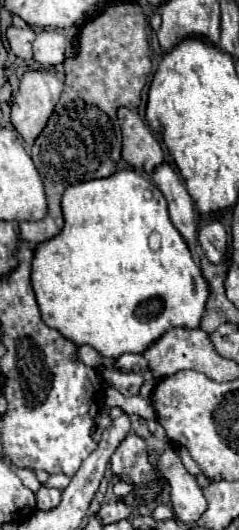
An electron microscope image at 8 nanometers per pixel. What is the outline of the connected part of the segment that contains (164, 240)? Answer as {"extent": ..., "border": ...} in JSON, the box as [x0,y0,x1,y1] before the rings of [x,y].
{"extent":[30,169,208,359],"border":[[[134,169],[116,171],[114,175],[110,175],[106,179],[92,179],[92,181],[86,181],[86,183],[76,183],[76,185],[70,185],[64,191],[62,211],[64,211],[64,221],[66,221],[62,231],[56,237],[38,243],[36,251],[34,251],[34,257],[32,257],[30,281],[32,281],[32,289],[36,293],[40,313],[42,313],[42,321],[48,327],[60,331],[62,337],[66,337],[68,341],[72,341],[76,345],[80,345],[80,343],[92,345],[102,357],[118,359],[124,353],[144,353],[154,341],[158,341],[172,327],[190,327],[190,329],[194,329],[194,327],[200,325],[204,305],[206,305],[206,299],[208,299],[208,287],[206,287],[206,281],[202,277],[200,267],[194,263],[194,259],[190,255],[190,249],[188,249],[186,241],[180,237],[176,227],[170,223],[166,199],[164,199],[164,195],[160,193],[160,189],[154,183],[144,179],[144,175],[136,173]]]}

